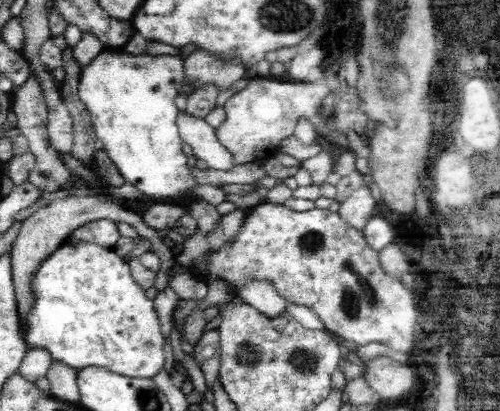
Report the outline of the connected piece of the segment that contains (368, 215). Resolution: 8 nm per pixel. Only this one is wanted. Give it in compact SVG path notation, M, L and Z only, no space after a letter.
M368 185L353 191L351 195L338 205L340 218L357 230L362 230L365 224L375 215L377 205Z

